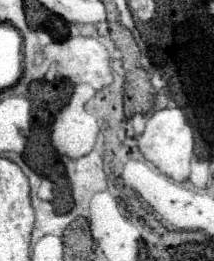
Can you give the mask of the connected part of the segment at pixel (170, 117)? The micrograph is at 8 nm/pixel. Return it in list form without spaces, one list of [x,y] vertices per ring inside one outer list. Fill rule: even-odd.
[[[160,109],[152,113],[146,123],[144,133],[138,137],[138,149],[152,165],[156,165],[164,175],[172,177],[174,181],[186,181],[190,175],[190,159],[194,151],[194,133],[192,127],[186,123],[182,109]]]

